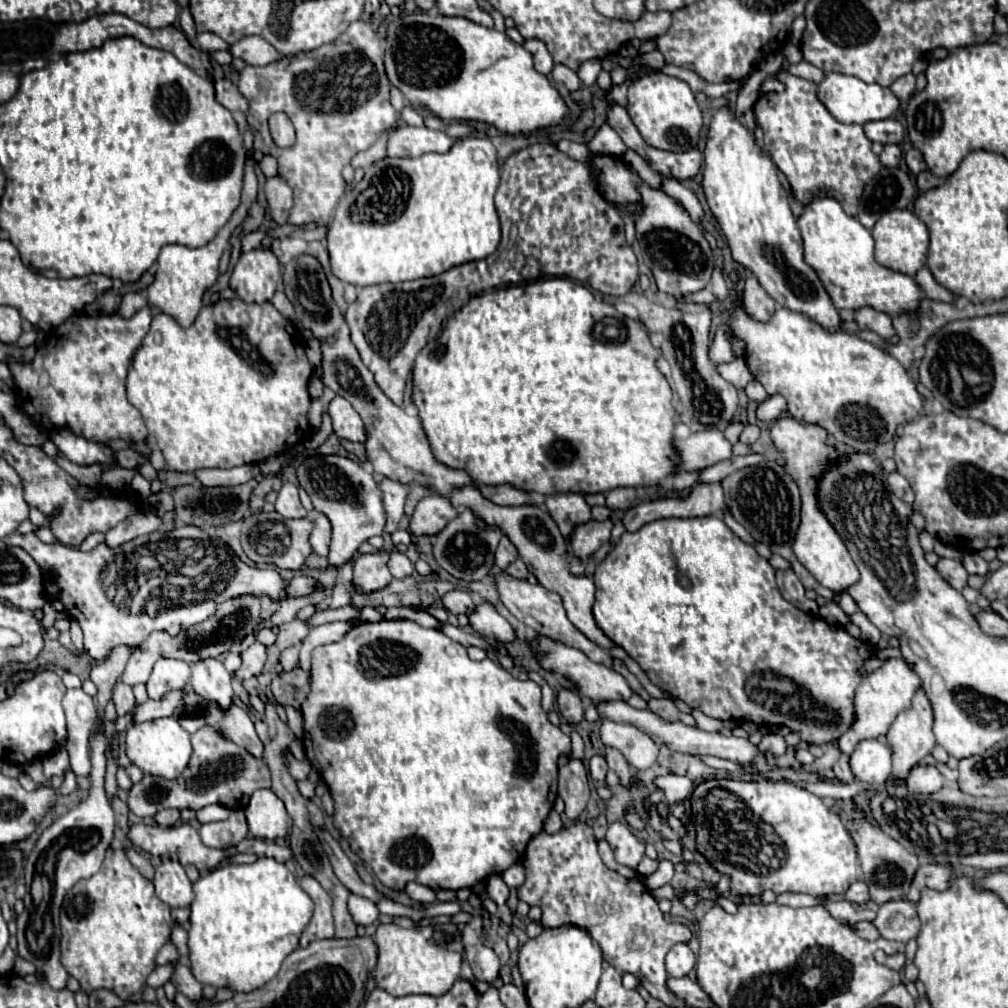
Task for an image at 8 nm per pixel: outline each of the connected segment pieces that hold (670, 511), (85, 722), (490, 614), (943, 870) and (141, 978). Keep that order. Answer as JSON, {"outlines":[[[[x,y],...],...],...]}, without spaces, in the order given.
{"outlines":[[[[721,482],[717,484],[695,484],[693,490],[689,492],[689,496],[667,496],[661,500],[649,500],[649,502],[641,502],[635,504],[633,508],[629,508],[623,516],[623,526],[627,532],[635,532],[639,530],[643,524],[659,520],[659,518],[691,518],[691,516],[711,516],[713,512],[721,512],[725,506],[723,500],[723,488]]],[[[81,688],[67,690],[63,696],[63,710],[67,716],[67,752],[71,758],[71,766],[75,776],[89,778],[89,730],[95,722],[95,706],[89,694]]],[[[489,602],[477,604],[477,608],[469,614],[469,622],[483,638],[489,638],[491,642],[511,644],[515,640],[515,630],[511,624]]],[[[923,864],[917,870],[917,876],[913,878],[913,884],[907,892],[907,900],[911,902],[919,902],[919,892],[921,888],[933,888],[933,890],[945,890],[951,882],[953,874],[949,870],[949,866],[941,866],[941,864]]],[[[123,850],[107,852],[101,870],[87,880],[79,880],[63,900],[61,908],[61,964],[69,976],[81,982],[85,992],[99,988],[113,990],[119,998],[127,1000],[141,992],[147,976],[155,968],[155,956],[159,948],[169,940],[173,928],[171,908],[155,896],[153,882],[145,880],[137,868],[129,862]]]]}

